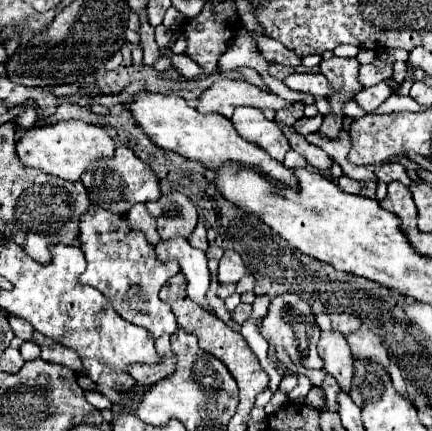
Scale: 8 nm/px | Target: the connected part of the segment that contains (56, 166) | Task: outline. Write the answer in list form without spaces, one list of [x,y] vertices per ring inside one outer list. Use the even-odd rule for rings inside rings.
[[[61,120],[61,122],[39,122],[27,130],[17,142],[17,154],[25,166],[35,166],[47,174],[63,180],[79,180],[93,158],[111,156],[115,150],[113,140],[101,126],[87,124],[83,120]]]

